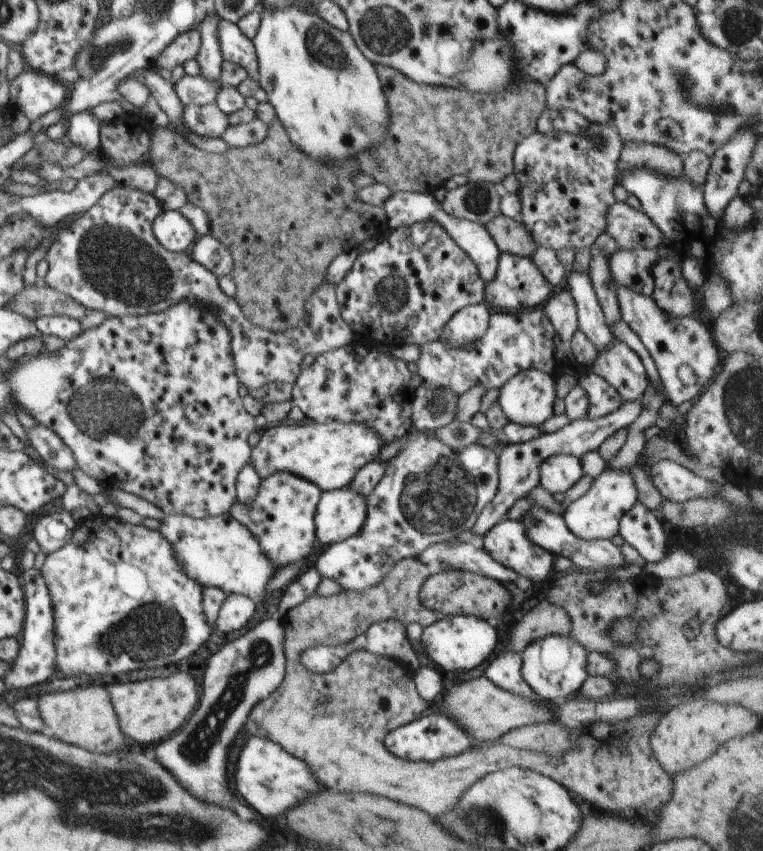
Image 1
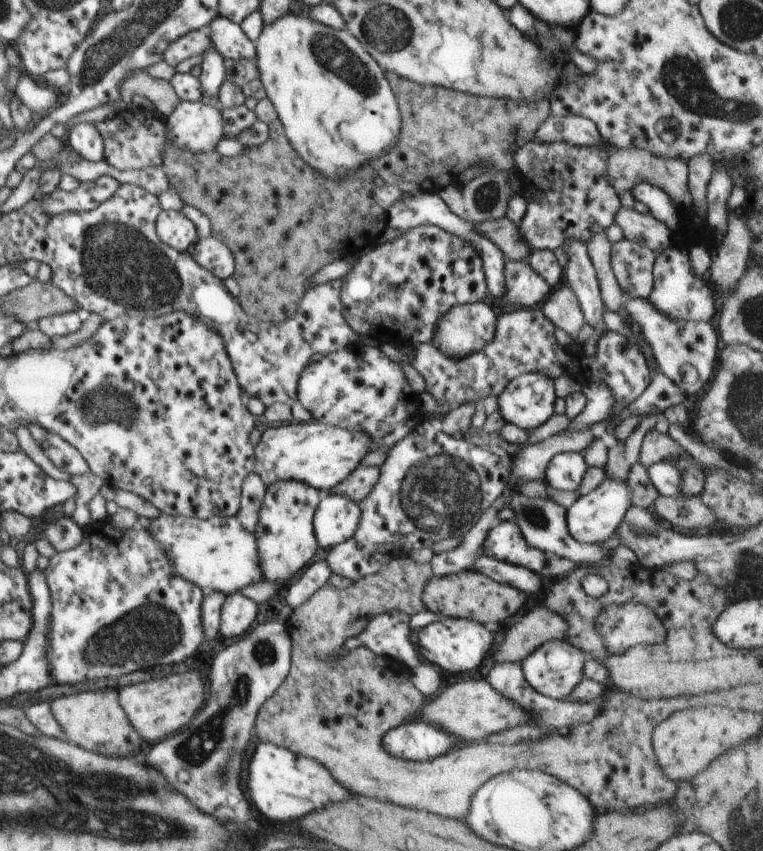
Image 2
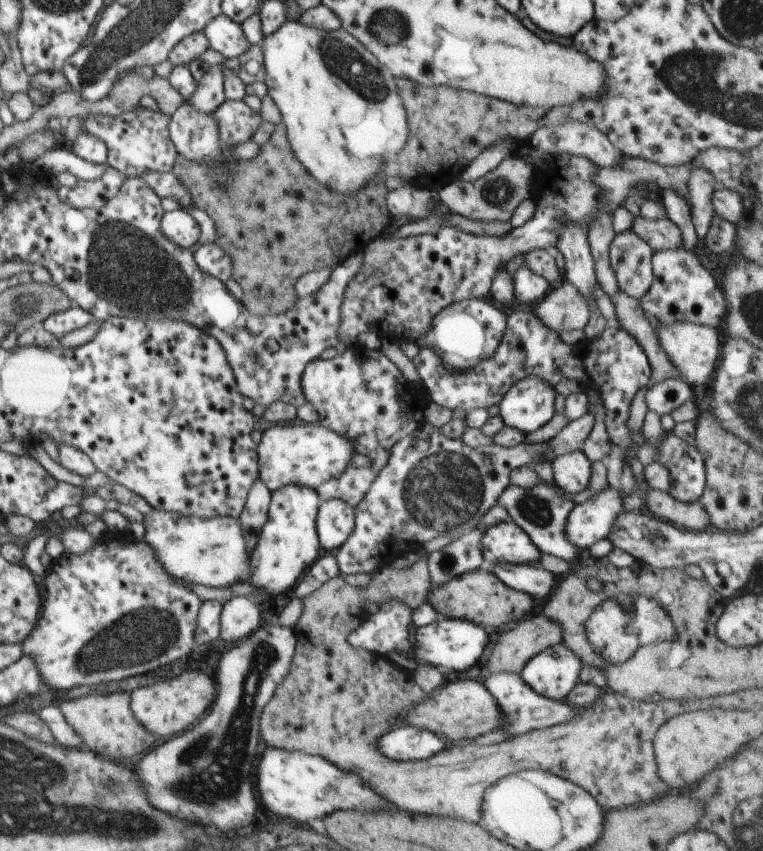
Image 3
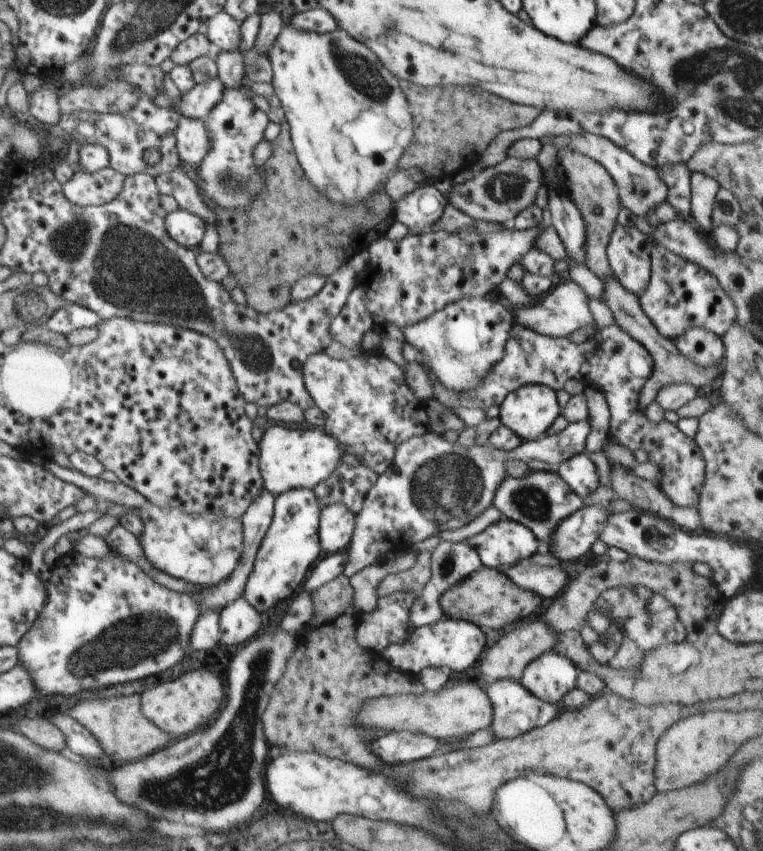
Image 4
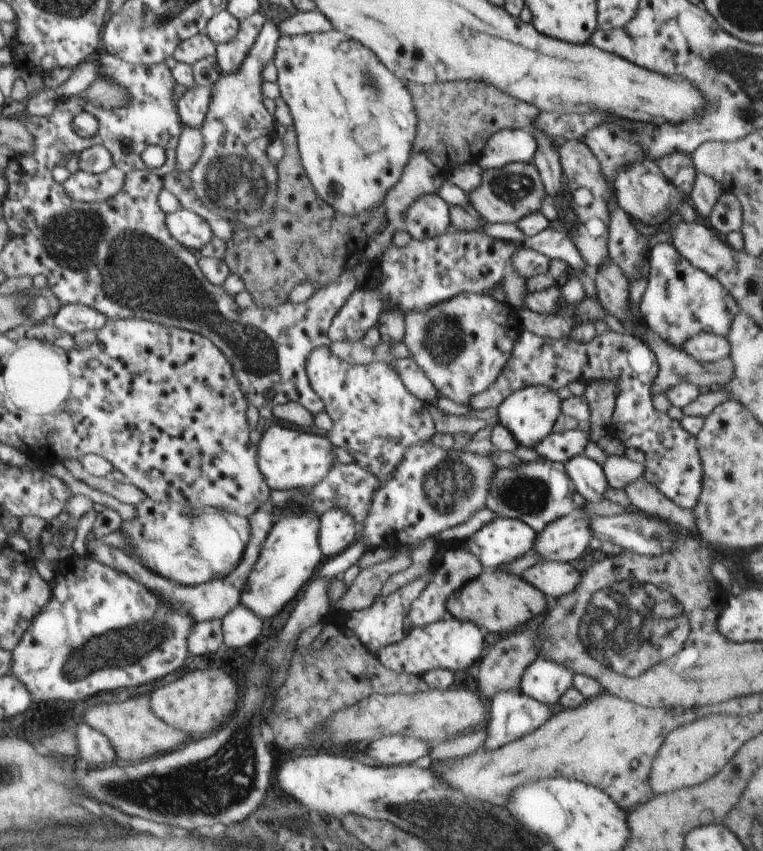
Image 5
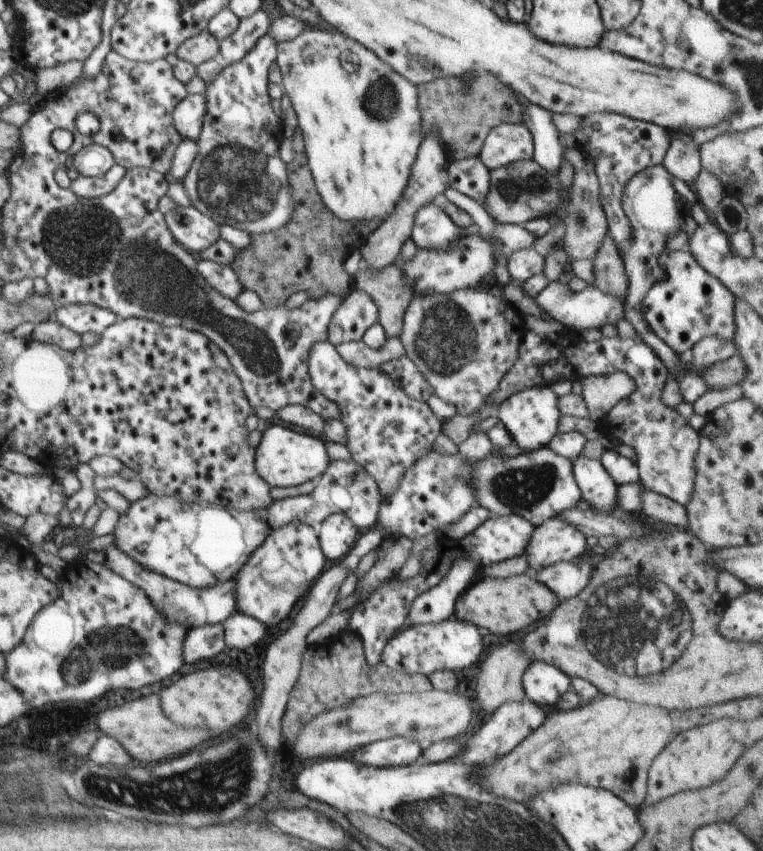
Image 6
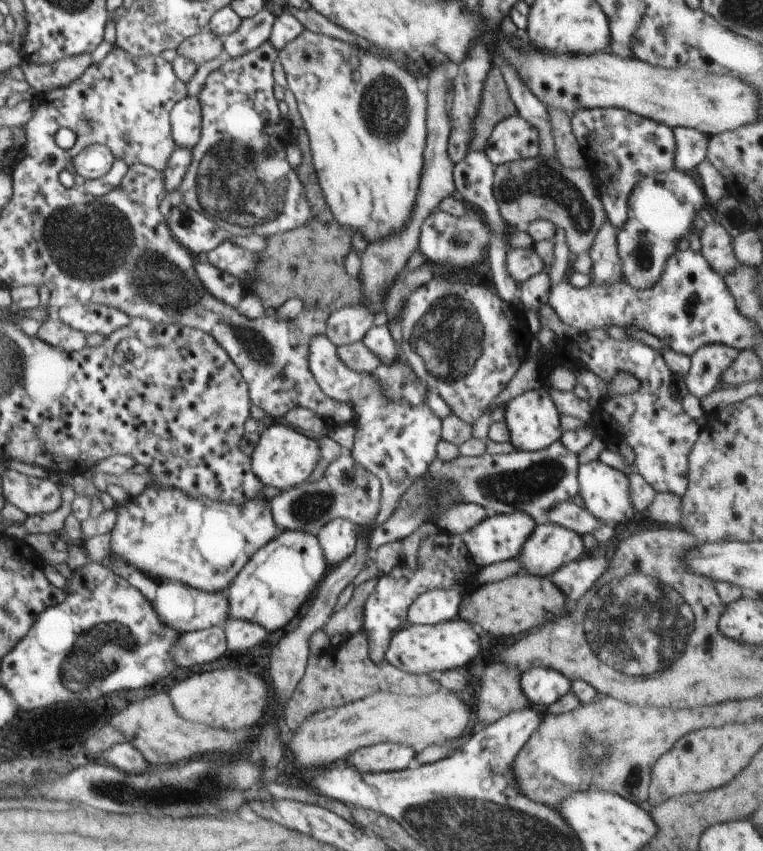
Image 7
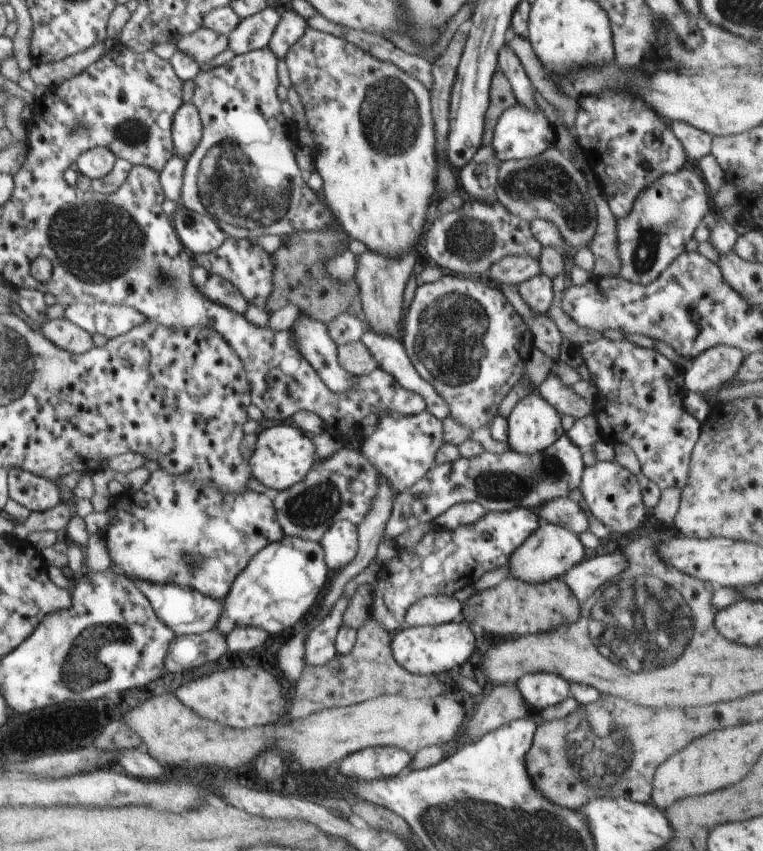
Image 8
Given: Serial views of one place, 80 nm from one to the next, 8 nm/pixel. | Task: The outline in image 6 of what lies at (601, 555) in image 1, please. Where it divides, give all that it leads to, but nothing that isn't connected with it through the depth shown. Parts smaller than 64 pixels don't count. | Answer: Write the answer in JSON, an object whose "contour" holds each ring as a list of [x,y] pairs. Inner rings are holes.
{"contour":[[[548,445],[513,457],[490,454],[471,461],[471,486],[478,505],[491,510],[494,516],[516,513],[535,527],[558,516],[563,510],[576,507],[582,493],[573,473],[574,460],[556,454]]]}

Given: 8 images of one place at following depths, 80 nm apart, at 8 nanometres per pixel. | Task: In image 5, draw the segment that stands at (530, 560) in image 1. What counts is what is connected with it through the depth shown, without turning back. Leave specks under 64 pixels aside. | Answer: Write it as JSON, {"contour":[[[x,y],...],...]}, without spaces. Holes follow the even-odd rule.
{"contour":[[[496,516],[460,548],[476,556],[484,570],[498,570],[532,551],[536,539],[537,532],[522,519]]]}

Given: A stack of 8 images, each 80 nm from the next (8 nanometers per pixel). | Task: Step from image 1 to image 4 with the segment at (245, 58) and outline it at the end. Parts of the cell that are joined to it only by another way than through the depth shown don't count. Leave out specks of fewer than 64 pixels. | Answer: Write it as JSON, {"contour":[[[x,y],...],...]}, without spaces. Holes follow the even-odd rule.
{"contour":[[[226,11],[211,16],[205,28],[204,34],[215,51],[235,51],[239,47],[241,23]]]}

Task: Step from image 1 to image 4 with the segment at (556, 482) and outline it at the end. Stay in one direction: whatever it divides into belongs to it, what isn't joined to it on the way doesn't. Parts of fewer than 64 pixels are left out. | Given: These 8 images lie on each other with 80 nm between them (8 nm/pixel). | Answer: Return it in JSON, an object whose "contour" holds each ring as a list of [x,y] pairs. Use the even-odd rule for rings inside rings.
{"contour":[[[586,452],[578,453],[561,462],[556,469],[580,498],[590,496],[600,486],[596,465]]]}

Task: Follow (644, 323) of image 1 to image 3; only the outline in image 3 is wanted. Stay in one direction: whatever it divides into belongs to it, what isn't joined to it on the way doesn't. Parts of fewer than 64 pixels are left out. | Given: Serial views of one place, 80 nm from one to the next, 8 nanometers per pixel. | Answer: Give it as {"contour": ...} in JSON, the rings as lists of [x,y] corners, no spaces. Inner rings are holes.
{"contour":[[[674,323],[667,327],[655,324],[655,329],[657,330],[658,338],[660,339],[666,354],[670,357],[670,360],[675,364],[675,367],[681,374],[680,380],[686,381],[692,388],[706,384],[709,381],[710,374],[712,374],[714,368],[716,368],[716,362],[718,362],[718,359],[720,359],[722,355],[720,334],[718,333],[718,330],[694,323]]]}

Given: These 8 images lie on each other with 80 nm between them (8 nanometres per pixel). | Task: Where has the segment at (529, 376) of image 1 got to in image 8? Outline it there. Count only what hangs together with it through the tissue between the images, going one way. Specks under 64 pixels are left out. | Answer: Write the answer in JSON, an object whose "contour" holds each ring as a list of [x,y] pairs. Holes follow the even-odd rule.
{"contour":[[[533,391],[508,416],[507,444],[520,454],[542,452],[565,434],[561,418],[550,402]]]}

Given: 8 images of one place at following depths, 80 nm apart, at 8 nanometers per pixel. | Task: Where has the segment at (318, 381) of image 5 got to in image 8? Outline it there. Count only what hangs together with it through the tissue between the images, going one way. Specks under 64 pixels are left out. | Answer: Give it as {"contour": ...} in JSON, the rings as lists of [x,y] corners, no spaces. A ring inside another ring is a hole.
{"contour":[[[302,313],[293,330],[298,352],[314,368],[330,392],[344,394],[358,384],[359,377],[340,366],[337,345],[328,335],[326,325]],[[427,411],[412,415],[384,414],[377,417],[375,431],[371,435],[360,437],[362,446],[359,451],[372,464],[377,474],[388,480],[388,488],[392,488],[398,496],[436,465],[435,459],[443,444],[443,421]]]}

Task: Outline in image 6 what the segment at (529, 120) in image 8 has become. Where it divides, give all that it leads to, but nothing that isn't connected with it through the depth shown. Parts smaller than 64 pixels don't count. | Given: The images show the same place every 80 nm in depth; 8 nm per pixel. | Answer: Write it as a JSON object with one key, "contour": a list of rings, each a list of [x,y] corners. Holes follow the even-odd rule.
{"contour":[[[523,122],[502,123],[486,137],[479,157],[491,171],[516,161],[532,159],[534,149],[532,133]]]}

